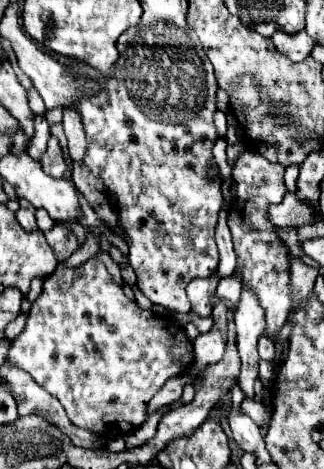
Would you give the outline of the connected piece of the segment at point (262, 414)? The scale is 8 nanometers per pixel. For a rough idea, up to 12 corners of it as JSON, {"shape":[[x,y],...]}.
{"shape":[[244,399],[240,411],[256,425],[266,425],[270,413],[260,399]]}

